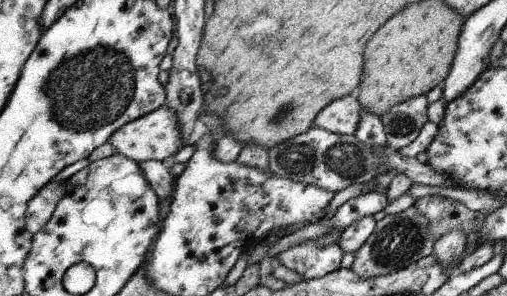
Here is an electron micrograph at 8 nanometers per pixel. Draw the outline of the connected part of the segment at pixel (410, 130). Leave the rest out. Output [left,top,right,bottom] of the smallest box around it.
[380,96,429,152]

